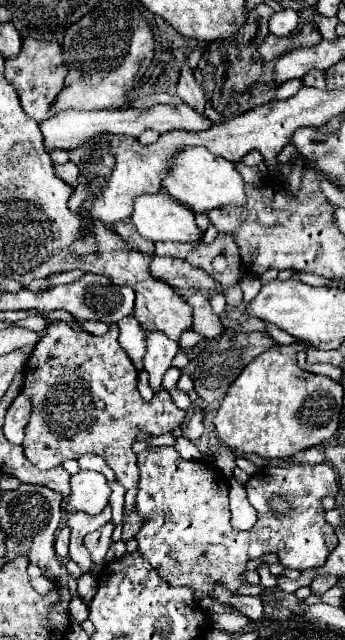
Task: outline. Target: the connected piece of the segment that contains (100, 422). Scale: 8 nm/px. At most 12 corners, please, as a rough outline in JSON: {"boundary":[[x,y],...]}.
{"boundary":[[52,320],[24,370],[40,470],[96,454],[126,490],[132,444],[182,426],[118,344]]}

